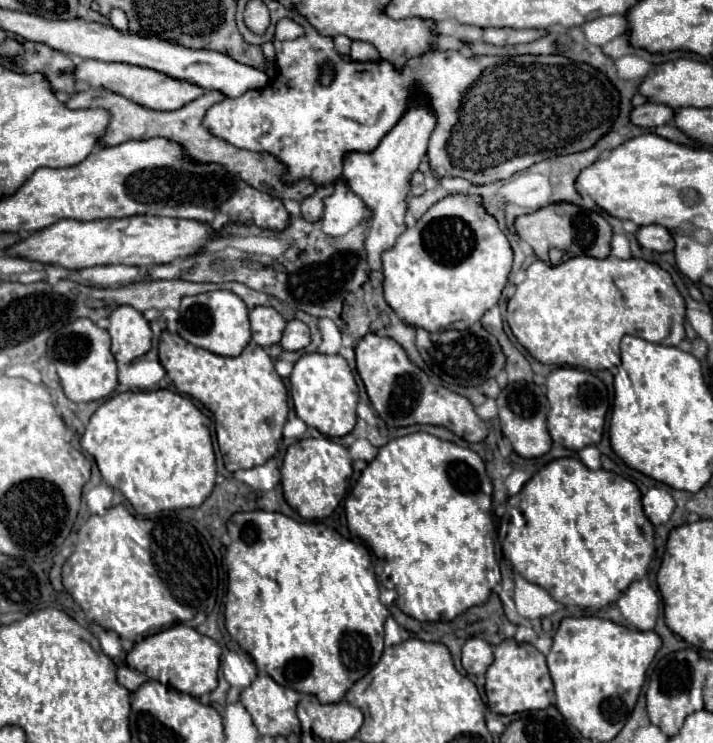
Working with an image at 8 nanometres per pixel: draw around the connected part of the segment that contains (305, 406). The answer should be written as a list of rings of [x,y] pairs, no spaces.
[[[319,352],[303,354],[297,360],[288,381],[291,385],[289,394],[295,404],[295,412],[307,426],[317,428],[321,434],[331,438],[345,436],[355,428],[357,422],[355,408],[359,402],[359,388],[345,358],[341,358],[339,354],[327,356]]]

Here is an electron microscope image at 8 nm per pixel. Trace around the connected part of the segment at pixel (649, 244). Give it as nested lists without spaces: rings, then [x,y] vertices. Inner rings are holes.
[[[643,226],[637,232],[637,240],[643,248],[653,250],[653,252],[671,252],[675,248],[675,242],[671,238],[671,234],[663,228],[663,226]]]

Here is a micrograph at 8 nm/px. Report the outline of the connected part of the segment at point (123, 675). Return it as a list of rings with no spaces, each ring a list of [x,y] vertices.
[[[121,664],[117,668],[117,682],[121,686],[125,686],[129,692],[135,692],[135,688],[139,688],[139,684],[143,684],[147,680],[147,676],[143,676],[139,670],[129,668],[127,664]]]

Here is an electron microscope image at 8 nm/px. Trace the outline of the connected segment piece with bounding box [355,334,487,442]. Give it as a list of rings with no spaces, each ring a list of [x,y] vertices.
[[[367,334],[355,346],[356,371],[359,372],[365,390],[375,404],[375,412],[387,426],[413,426],[413,424],[433,424],[445,426],[459,438],[467,442],[481,442],[487,436],[487,424],[475,414],[473,404],[443,386],[435,386],[427,374],[415,366],[403,348],[395,340]]]

